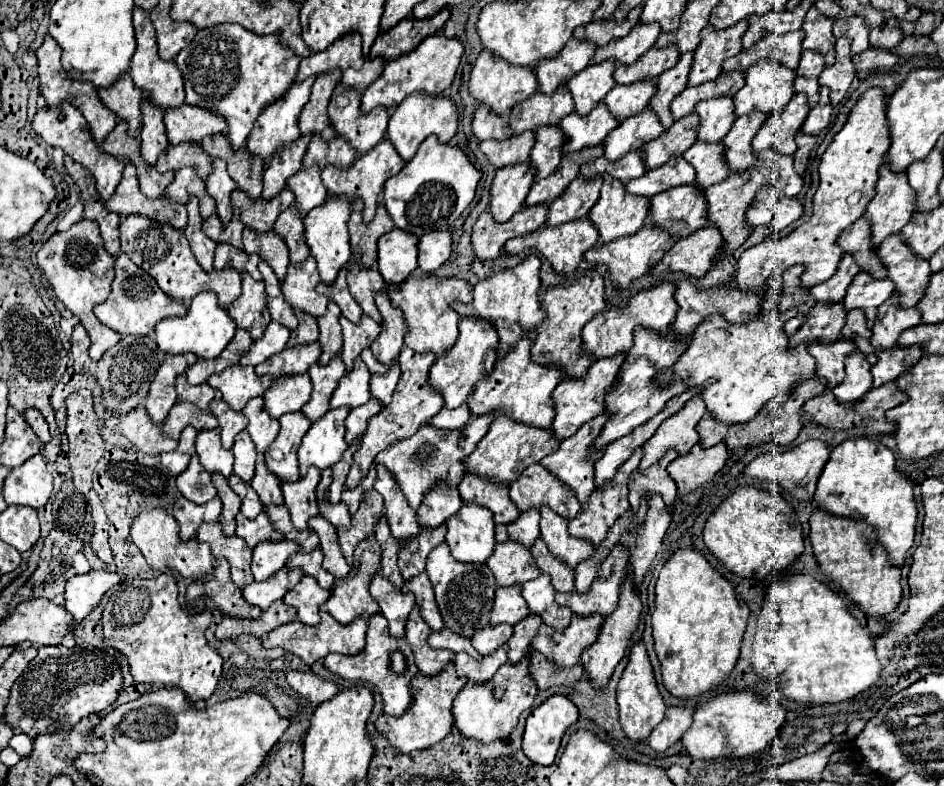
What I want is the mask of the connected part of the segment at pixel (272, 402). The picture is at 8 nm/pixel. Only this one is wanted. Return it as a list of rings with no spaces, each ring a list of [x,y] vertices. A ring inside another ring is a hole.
[[[308,373],[300,375],[280,375],[280,379],[272,381],[270,389],[264,393],[266,411],[278,419],[284,413],[300,411],[312,393],[312,383]]]

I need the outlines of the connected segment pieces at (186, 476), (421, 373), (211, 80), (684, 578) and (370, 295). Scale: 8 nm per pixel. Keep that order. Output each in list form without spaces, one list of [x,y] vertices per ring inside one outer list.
[[[196,455],[190,459],[190,465],[186,467],[186,471],[182,471],[176,477],[176,483],[180,493],[194,503],[206,503],[216,497],[216,487],[212,485],[210,473],[204,471],[204,467],[200,467],[200,461],[196,459]]]
[[[402,347],[400,355],[398,355],[402,375],[394,389],[392,403],[388,407],[382,407],[382,411],[370,419],[368,429],[362,435],[360,449],[354,455],[354,463],[348,473],[346,487],[356,487],[366,477],[370,465],[374,463],[374,459],[380,451],[384,451],[388,445],[396,443],[398,439],[414,435],[422,425],[430,423],[430,419],[440,411],[440,407],[444,407],[444,399],[440,399],[440,393],[436,393],[436,391],[432,391],[432,387],[428,387],[428,369],[432,367],[434,361],[436,361],[436,355],[432,355],[432,353],[416,353],[408,347]]]
[[[222,23],[200,29],[190,45],[176,57],[184,77],[186,103],[210,109],[226,117],[228,137],[234,149],[244,147],[260,111],[276,101],[296,79],[300,57],[288,51],[276,35],[258,35],[238,23]]]
[[[680,549],[658,575],[654,603],[654,649],[662,665],[664,687],[674,697],[698,697],[716,689],[738,661],[750,613],[748,605],[738,599],[734,585],[700,551]]]
[[[350,267],[348,269],[348,287],[352,297],[360,303],[362,311],[372,317],[376,323],[380,323],[380,313],[376,309],[374,303],[374,293],[384,289],[384,279],[380,275],[378,269],[368,269],[364,271],[364,267]]]

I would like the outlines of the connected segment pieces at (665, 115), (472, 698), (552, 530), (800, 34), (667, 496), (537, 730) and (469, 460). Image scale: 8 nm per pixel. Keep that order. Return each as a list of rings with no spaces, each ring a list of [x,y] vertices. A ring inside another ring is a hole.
[[[688,53],[688,55],[680,55],[676,67],[664,71],[664,75],[660,75],[658,79],[658,91],[656,95],[652,97],[650,101],[650,109],[654,109],[654,113],[660,117],[660,123],[668,129],[672,127],[674,119],[672,119],[672,113],[670,113],[670,103],[672,99],[682,93],[688,85],[688,67],[692,65],[692,55],[694,53]]]
[[[524,657],[520,663],[506,663],[488,683],[468,681],[462,687],[454,699],[454,727],[464,737],[474,737],[482,743],[504,739],[518,725],[520,715],[532,705],[536,693],[536,681],[528,675],[528,657]]]
[[[542,507],[540,513],[542,513],[540,521],[542,539],[558,559],[568,563],[570,567],[576,567],[576,563],[588,559],[588,555],[594,553],[592,543],[584,543],[584,539],[572,539],[572,535],[568,535],[568,523],[564,523],[560,515],[548,511],[548,507]]]
[[[792,31],[786,35],[766,35],[758,43],[754,43],[748,51],[740,51],[740,55],[734,55],[732,59],[726,59],[722,63],[724,71],[746,71],[752,63],[758,59],[770,57],[780,61],[786,67],[796,69],[800,63],[800,43],[804,39],[804,31]]]
[[[668,451],[658,463],[648,467],[648,471],[634,471],[632,483],[630,483],[630,505],[632,509],[640,505],[640,499],[644,495],[660,493],[668,505],[676,499],[676,483],[668,475],[666,467],[676,457],[676,451]]]
[[[552,695],[526,719],[522,751],[538,765],[552,765],[564,731],[578,721],[578,711],[566,695]]]
[[[496,415],[490,425],[490,431],[482,437],[478,447],[464,459],[464,463],[466,471],[488,477],[500,485],[510,485],[530,463],[538,463],[540,457],[554,453],[559,444],[554,431],[540,431],[536,427],[528,427],[526,423],[512,423],[512,419],[504,415]]]

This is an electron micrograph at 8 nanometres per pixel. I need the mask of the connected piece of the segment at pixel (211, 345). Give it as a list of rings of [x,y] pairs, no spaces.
[[[202,291],[200,295],[196,295],[186,311],[186,315],[176,317],[176,319],[162,319],[156,325],[156,343],[162,351],[166,353],[188,353],[192,351],[198,359],[214,359],[218,357],[224,347],[232,341],[234,333],[236,333],[236,323],[230,319],[228,309],[222,307],[216,299],[216,295],[212,291]]]

